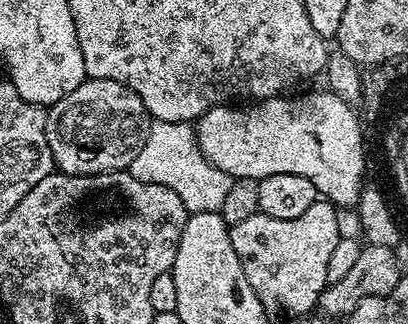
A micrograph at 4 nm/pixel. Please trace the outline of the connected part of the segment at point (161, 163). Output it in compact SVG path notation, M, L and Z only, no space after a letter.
M154 120L148 130L148 142L140 146L140 154L132 158L129 172L132 178L156 186L166 186L174 190L186 202L186 208L195 212L221 213L224 198L228 194L235 177L224 170L212 166L198 145L198 134L193 123L164 122Z

